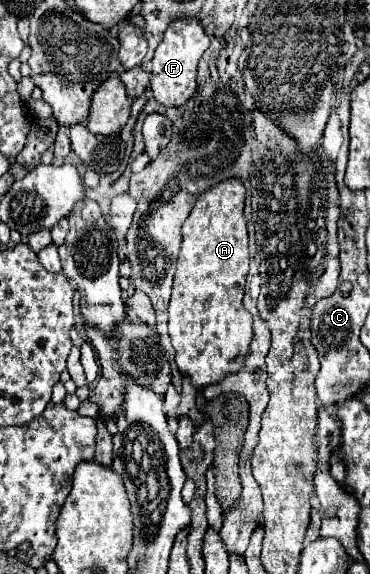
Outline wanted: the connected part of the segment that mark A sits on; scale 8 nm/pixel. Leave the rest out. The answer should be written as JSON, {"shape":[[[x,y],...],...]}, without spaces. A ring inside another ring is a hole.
{"shape":[[[227,179],[197,199],[183,223],[183,243],[169,301],[169,335],[177,351],[175,363],[179,371],[185,373],[197,389],[219,383],[233,371],[239,371],[249,355],[253,317],[243,307],[245,277],[249,273],[243,205],[243,181]]]}

